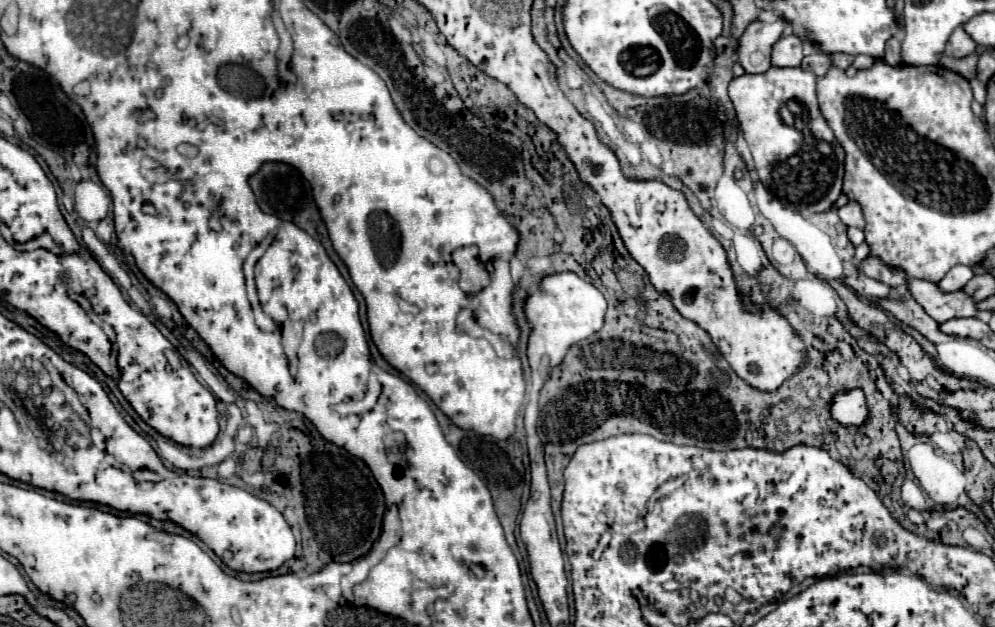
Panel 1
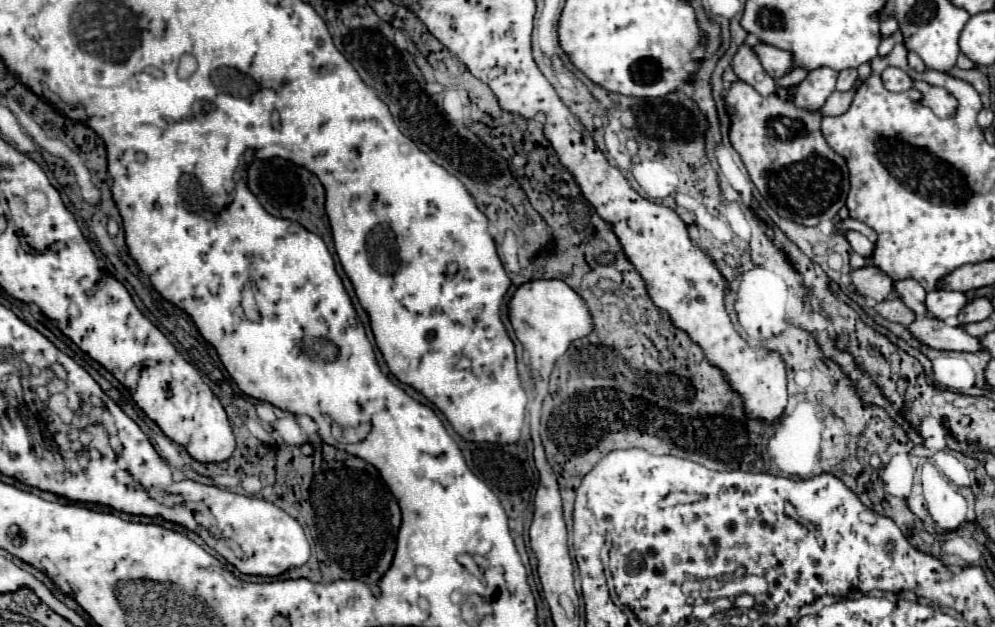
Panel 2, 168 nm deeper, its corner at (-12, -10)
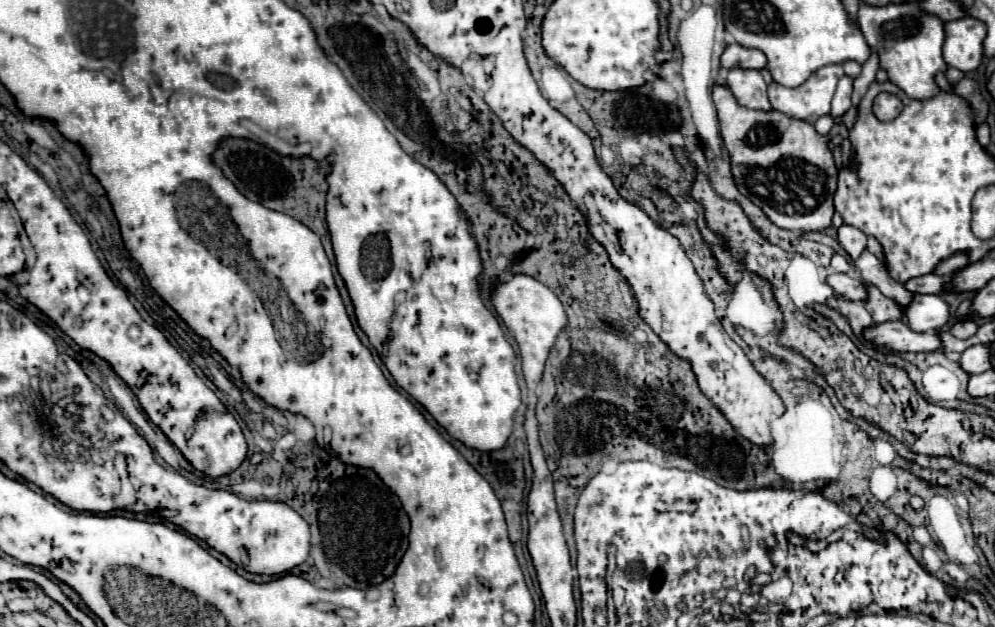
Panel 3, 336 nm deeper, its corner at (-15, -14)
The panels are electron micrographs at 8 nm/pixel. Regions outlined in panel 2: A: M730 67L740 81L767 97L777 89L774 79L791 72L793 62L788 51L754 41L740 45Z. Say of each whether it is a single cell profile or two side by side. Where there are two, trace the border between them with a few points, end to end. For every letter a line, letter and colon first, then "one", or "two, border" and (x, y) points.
A: two, border (752, 43), (751, 48), (755, 52), (760, 66), (773, 79)

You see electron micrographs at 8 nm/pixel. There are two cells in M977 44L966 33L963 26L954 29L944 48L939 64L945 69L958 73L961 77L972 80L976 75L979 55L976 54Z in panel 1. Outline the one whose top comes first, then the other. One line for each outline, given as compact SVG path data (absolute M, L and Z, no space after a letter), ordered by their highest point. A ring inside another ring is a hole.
M963 26L954 29L944 48L943 56L950 58L962 58L976 51L977 44L966 33Z
M970 53L962 58L950 58L942 56L939 64L944 66L945 69L950 69L954 73L958 73L961 77L972 80L976 75L976 66L979 55Z

